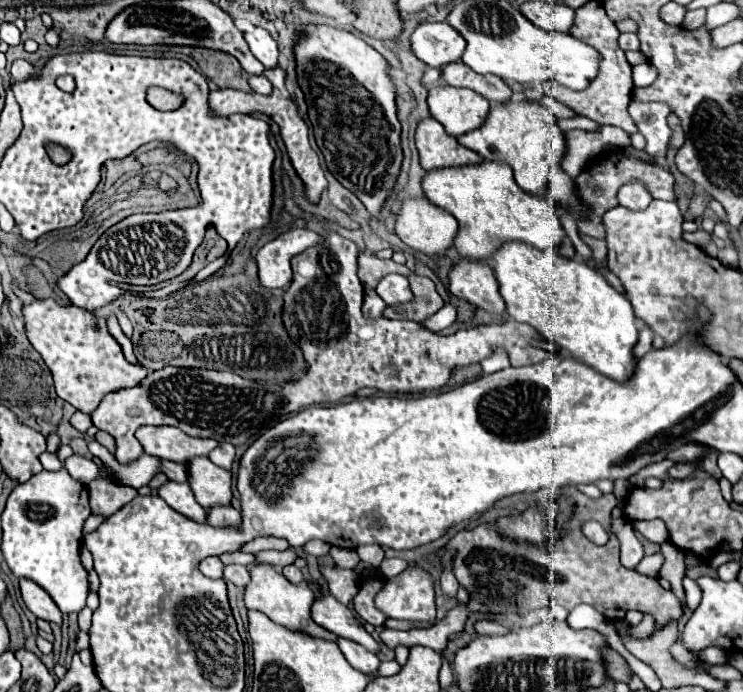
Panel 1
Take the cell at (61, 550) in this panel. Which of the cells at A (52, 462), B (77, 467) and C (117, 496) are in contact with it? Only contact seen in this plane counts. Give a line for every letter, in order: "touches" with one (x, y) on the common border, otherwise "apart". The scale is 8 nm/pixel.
A: touches (52, 470)
B: touches (72, 476)
C: touches (89, 499)

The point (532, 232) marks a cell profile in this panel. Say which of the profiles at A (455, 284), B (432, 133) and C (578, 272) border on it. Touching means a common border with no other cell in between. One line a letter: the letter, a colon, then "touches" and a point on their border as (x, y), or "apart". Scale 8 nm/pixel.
A: touches (475, 260)
B: touches (453, 166)
C: touches (523, 242)

